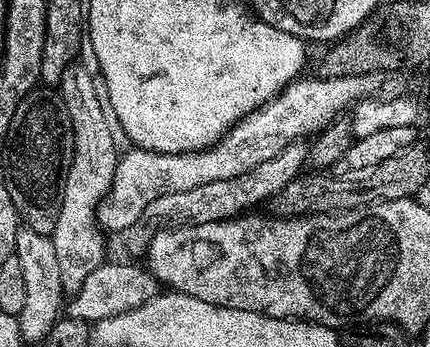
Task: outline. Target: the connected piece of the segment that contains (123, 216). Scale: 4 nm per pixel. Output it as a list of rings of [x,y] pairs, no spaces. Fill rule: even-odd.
[[[378,73],[345,77],[313,75],[305,81],[297,79],[278,96],[237,121],[220,140],[205,149],[195,149],[189,153],[159,153],[132,147],[117,160],[110,191],[96,208],[99,228],[109,234],[123,234],[124,229],[130,227],[130,223],[140,218],[142,211],[146,211],[146,207],[150,207],[150,203],[162,195],[191,191],[205,183],[218,183],[218,179],[234,179],[234,175],[242,175],[242,171],[250,171],[258,167],[258,163],[274,159],[274,155],[283,151],[290,142],[307,138],[307,133],[315,134],[357,101],[379,94],[380,81],[382,77]]]

